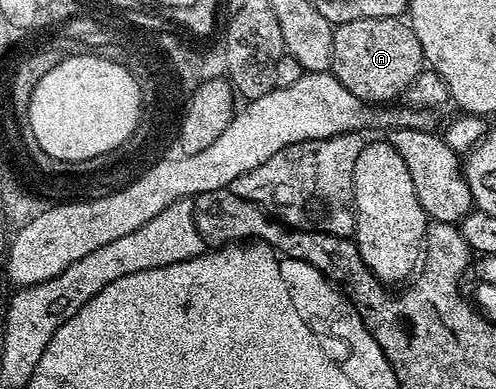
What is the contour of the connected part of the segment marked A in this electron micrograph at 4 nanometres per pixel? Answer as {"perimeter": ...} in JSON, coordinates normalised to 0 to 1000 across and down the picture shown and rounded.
{"perimeter":[[[752,44],[750,49],[718,49],[692,64],[673,67],[669,100],[669,152],[663,185],[671,188],[710,244],[740,265],[786,265],[792,249],[808,252],[821,224],[839,203],[839,193],[855,175],[855,149],[847,100],[839,100],[835,77],[817,51],[800,44]]]}

